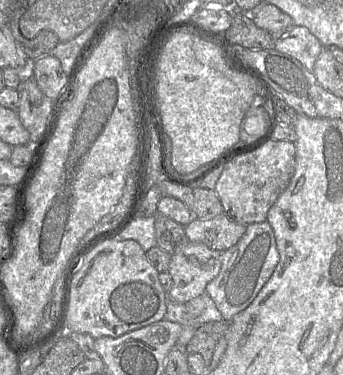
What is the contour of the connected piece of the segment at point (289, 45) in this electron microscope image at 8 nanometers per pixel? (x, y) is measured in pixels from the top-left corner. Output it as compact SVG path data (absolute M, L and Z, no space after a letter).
M293 25L285 31L270 34L273 36L275 50L291 56L308 71L313 71L324 47L306 27Z

